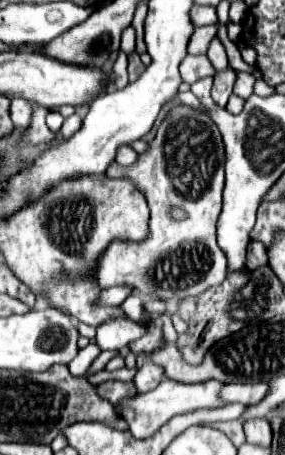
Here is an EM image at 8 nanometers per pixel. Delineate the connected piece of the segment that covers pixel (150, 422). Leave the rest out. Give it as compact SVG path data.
M163 379L153 391L139 393L133 399L125 399L125 403L121 405L121 413L125 415L125 421L129 423L129 431L137 439L145 439L145 437L151 437L173 415L189 413L201 407L223 407L225 405L221 399L223 385L225 383L217 379L209 379L205 383L177 383L173 379Z

